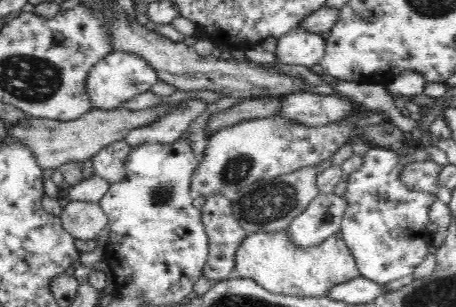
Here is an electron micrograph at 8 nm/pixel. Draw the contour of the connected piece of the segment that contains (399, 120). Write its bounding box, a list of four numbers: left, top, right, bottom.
[333,80,417,131]

